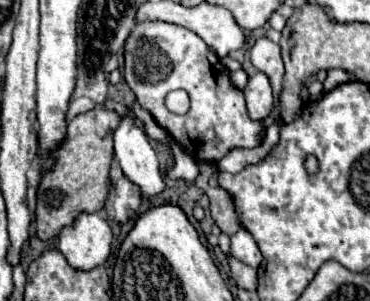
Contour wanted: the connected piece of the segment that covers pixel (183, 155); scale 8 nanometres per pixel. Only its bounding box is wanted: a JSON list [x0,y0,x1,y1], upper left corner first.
[165,138,199,182]

